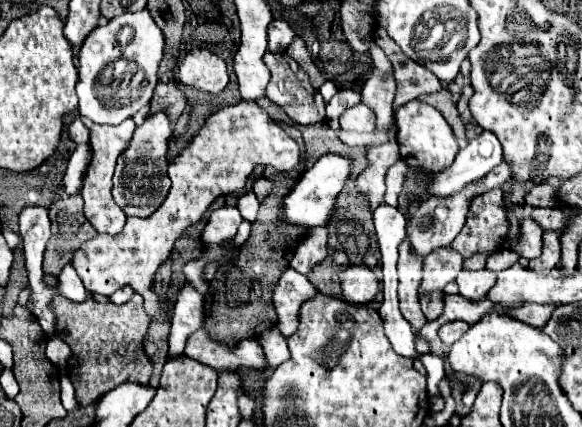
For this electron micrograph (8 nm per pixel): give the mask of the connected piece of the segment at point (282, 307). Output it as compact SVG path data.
M286 270L274 290L274 306L278 314L280 332L290 338L298 330L298 310L300 306L318 294L316 286L296 270Z

